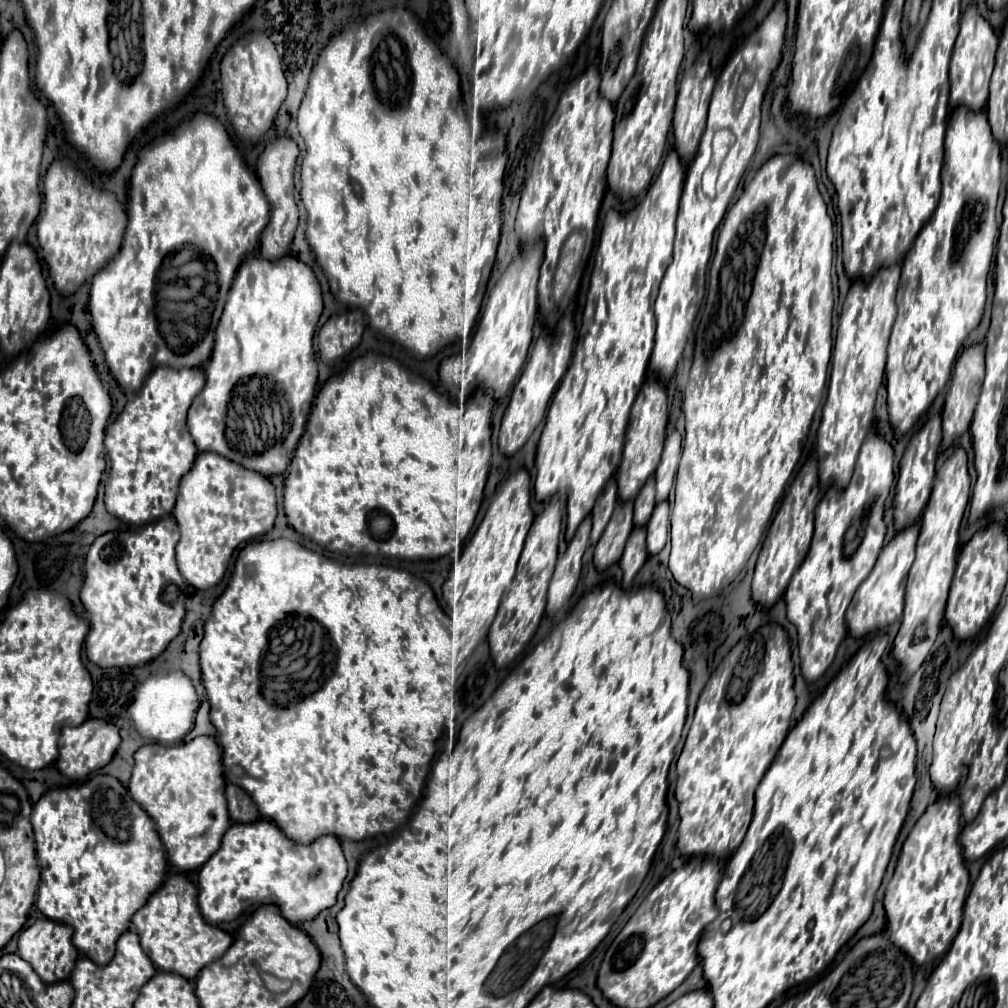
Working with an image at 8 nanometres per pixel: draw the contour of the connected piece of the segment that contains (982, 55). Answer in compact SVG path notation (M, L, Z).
M972 2L960 18L960 34L954 44L950 60L950 108L968 106L970 110L982 110L988 100L988 80L994 68L994 54L998 48L998 36L990 22L980 16L976 4Z

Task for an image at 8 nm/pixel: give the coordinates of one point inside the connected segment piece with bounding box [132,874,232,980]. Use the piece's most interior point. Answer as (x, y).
(171, 931)

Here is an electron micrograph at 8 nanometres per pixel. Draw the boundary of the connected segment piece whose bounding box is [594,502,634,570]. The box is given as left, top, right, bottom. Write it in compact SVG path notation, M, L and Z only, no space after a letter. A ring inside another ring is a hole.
M618 502L618 506L614 508L614 514L594 550L594 564L598 570L604 570L610 564L620 560L626 538L632 532L632 526L634 526L632 524L632 502Z

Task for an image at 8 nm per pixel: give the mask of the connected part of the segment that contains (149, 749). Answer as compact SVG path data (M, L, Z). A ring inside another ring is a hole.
M196 736L190 742L162 746L162 744L146 744L134 754L134 768L128 790L132 798L148 812L154 820L160 840L166 846L170 862L180 872L190 872L200 868L218 848L222 834L230 826L230 814L226 814L226 796L224 796L224 766L222 766L222 748L218 746L214 736Z

